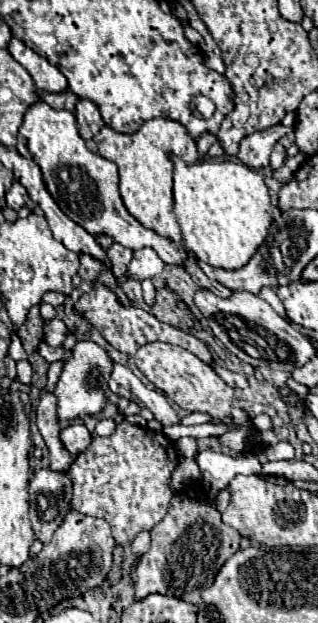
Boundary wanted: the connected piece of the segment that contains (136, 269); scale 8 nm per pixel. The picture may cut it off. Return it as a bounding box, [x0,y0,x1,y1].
[116,248,164,286]

